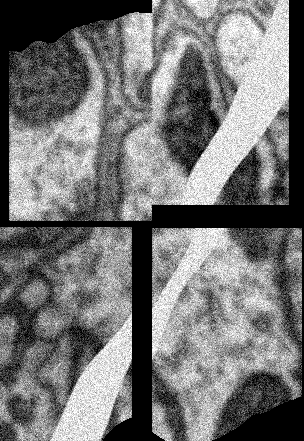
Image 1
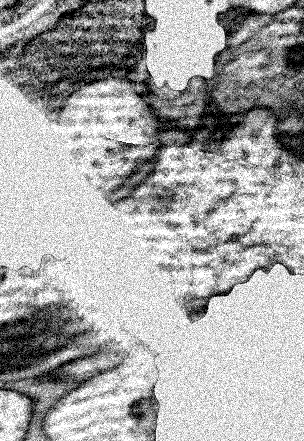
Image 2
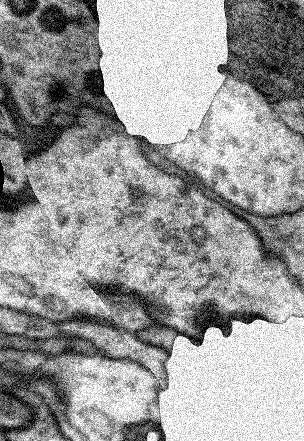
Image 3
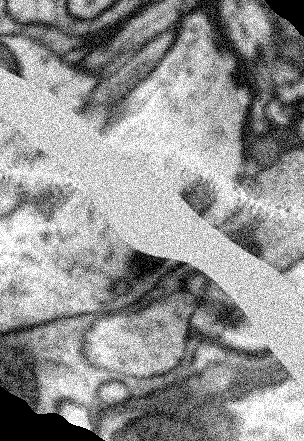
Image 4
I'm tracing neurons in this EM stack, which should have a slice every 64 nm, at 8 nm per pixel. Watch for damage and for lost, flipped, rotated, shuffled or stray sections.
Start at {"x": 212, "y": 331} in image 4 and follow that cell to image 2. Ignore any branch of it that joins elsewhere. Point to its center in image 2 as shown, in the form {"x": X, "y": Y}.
{"x": 174, "y": 139}

